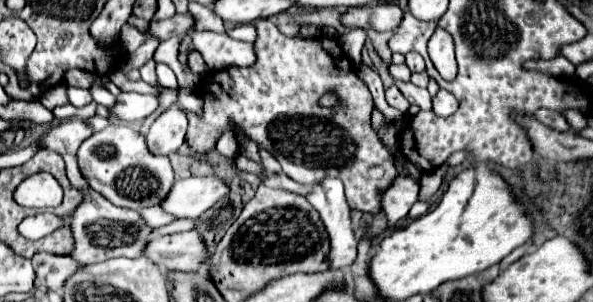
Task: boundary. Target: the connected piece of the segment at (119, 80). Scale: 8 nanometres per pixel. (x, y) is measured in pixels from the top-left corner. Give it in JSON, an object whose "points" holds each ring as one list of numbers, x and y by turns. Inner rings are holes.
{"points":[[118,69,113,70,109,74,110,80,122,91,122,92,137,92,141,94,150,93,157,95,158,91,155,87,150,86,143,80,132,81,126,75,124,75]]}

